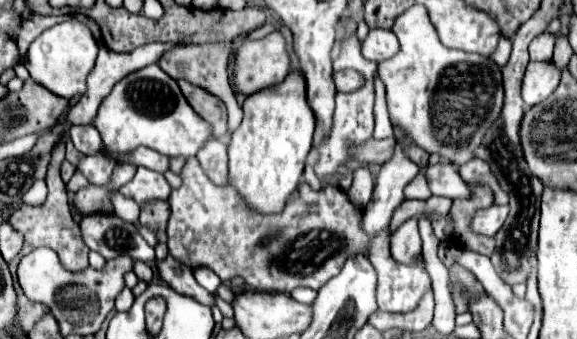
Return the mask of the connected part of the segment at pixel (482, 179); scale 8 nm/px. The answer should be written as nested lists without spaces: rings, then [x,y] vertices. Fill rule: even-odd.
[[[466,162],[460,166],[460,176],[462,180],[468,184],[468,186],[488,186],[494,194],[494,202],[496,204],[506,204],[508,202],[508,196],[504,194],[504,190],[498,186],[494,174],[490,172],[488,164],[486,162]]]

